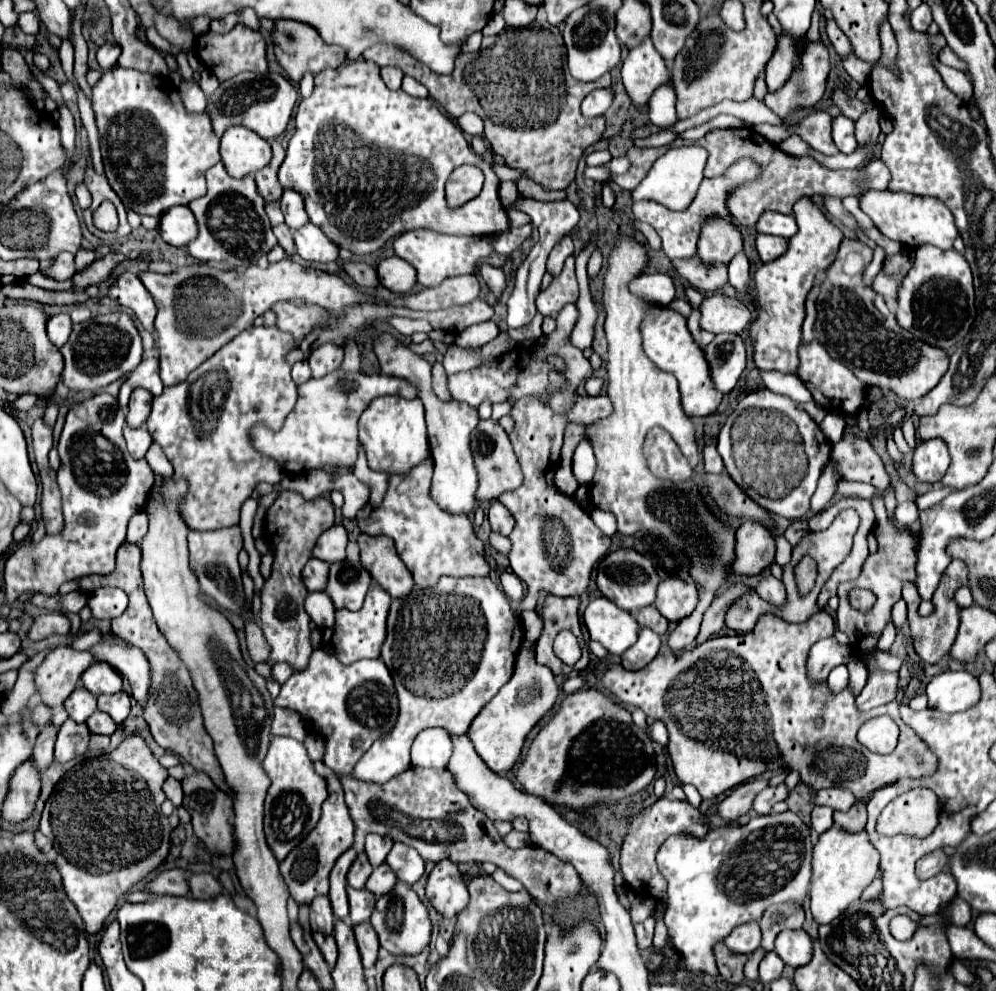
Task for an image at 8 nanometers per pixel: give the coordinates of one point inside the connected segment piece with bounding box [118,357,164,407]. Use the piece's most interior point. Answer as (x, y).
(145, 375)

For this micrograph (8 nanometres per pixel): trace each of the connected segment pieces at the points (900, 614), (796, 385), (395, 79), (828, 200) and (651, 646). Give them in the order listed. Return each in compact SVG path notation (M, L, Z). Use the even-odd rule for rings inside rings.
M903 599L897 601L891 611L891 617L896 629L900 629L907 620L908 608Z
M760 371L760 377L770 391L784 393L792 397L796 403L812 401L812 393L804 387L804 383L800 383L800 379L796 379L796 375L784 375L778 371Z
M382 67L382 69L380 69L380 75L382 75L384 83L386 83L390 89L400 89L400 83L402 83L404 73L402 73L398 67Z
M824 195L824 207L830 215L830 219L842 223L844 227L852 229L852 231L858 231L858 225L854 221L854 217L850 215L850 211L846 211L846 207L842 205L842 199L840 197L834 197L834 195Z
M646 627L640 629L638 641L630 649L626 649L622 655L624 669L628 671L644 669L658 655L658 649L660 649L660 635Z

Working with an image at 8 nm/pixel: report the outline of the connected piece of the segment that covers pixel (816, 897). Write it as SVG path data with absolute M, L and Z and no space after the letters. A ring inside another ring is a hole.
M832 825L818 837L812 853L812 915L816 923L834 921L850 903L858 901L862 891L878 873L878 851L872 847L868 833L850 833Z

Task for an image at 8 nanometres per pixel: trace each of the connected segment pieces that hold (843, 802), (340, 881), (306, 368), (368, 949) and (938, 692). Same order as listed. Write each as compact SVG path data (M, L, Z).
M832 787L832 789L820 789L816 793L816 805L828 805L836 811L848 811L856 803L856 797L850 789L844 787Z
M348 849L334 865L332 873L330 873L330 903L332 903L332 911L336 915L336 919L346 919L348 917L348 897L346 897L346 873L352 865L356 857L354 849Z
M298 361L298 363L292 365L292 379L294 379L298 385L306 383L310 377L312 377L312 373L310 373L310 365L308 365L306 361Z
M364 921L364 923L358 923L354 927L354 935L356 935L356 943L358 943L358 951L362 955L362 965L368 969L376 963L376 957L378 957L378 935L372 927L372 923Z
M944 671L926 685L928 707L944 711L944 713L958 713L980 699L980 685L978 679L968 671Z

